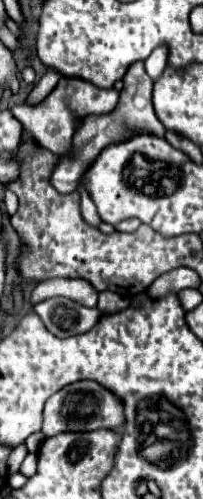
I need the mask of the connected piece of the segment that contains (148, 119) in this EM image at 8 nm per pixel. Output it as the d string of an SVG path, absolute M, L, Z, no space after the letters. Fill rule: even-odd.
M134 63L128 73L124 75L124 89L120 93L120 103L116 107L116 111L112 111L110 115L100 115L100 117L88 117L82 127L76 131L74 135L74 149L68 157L62 157L60 163L56 165L54 173L52 173L52 185L56 185L58 193L72 193L78 189L78 181L80 175L86 171L86 167L98 157L98 153L108 147L110 143L120 143L132 137L132 131L136 129L150 129L152 135L164 137L164 125L158 121L154 107L152 107L152 79L148 77L144 63Z

